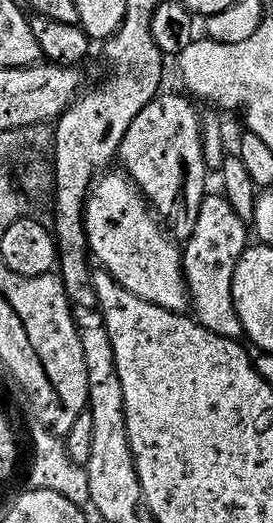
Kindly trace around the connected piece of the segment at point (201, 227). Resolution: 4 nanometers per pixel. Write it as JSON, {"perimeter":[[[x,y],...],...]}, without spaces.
{"perimeter":[[[207,193],[200,203],[196,228],[182,250],[182,271],[192,314],[201,326],[219,337],[240,340],[243,335],[239,313],[232,299],[232,278],[236,263],[248,246],[247,237],[247,223],[239,219],[226,198],[219,193]]]}

